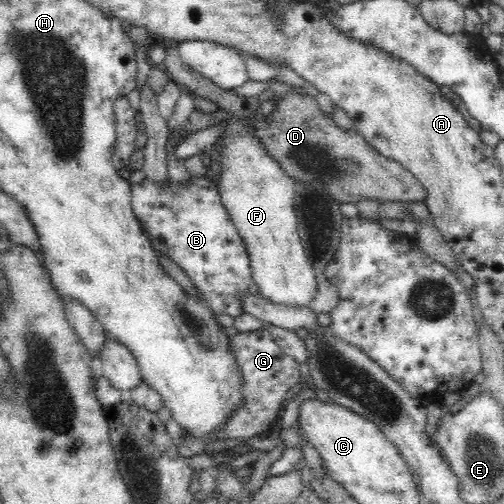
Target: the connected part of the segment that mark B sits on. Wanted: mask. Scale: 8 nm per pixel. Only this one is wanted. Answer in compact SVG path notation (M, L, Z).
M194 177L188 186L170 182L168 187L168 184L160 186L152 180L144 179L140 183L131 184L131 207L140 228L149 238L151 247L159 250L159 254L168 256L186 272L194 287L200 292L200 301L206 303L212 313L226 314L232 318L244 313L240 296L248 294L248 288L253 281L250 258L235 224L221 201L214 181L205 177Z

